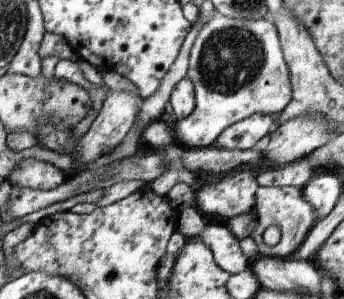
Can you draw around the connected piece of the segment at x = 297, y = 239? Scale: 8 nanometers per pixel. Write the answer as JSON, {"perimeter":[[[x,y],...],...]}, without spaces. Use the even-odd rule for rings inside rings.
{"perimeter":[[[293,185],[284,187],[259,187],[255,195],[253,212],[256,216],[256,225],[250,237],[257,243],[260,255],[265,257],[287,259],[287,256],[291,256],[293,252],[299,250],[303,241],[305,241],[305,236],[309,236],[310,230],[317,223],[314,207],[309,206],[303,200],[301,190]],[[271,224],[278,226],[281,231],[280,241],[273,248],[269,248],[269,245],[265,246],[265,242],[263,242],[263,232]]]}

